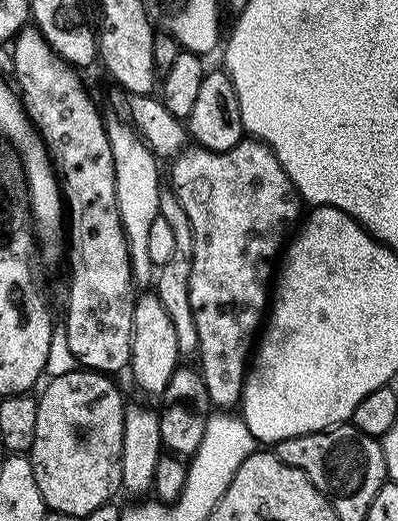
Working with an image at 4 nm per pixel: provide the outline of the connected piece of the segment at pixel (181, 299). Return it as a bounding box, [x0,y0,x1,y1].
[155,187,199,358]

